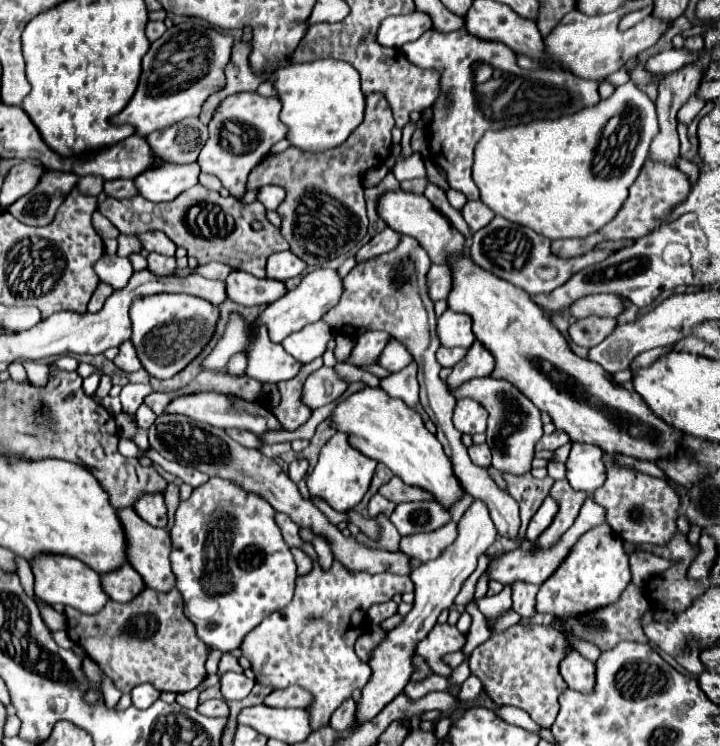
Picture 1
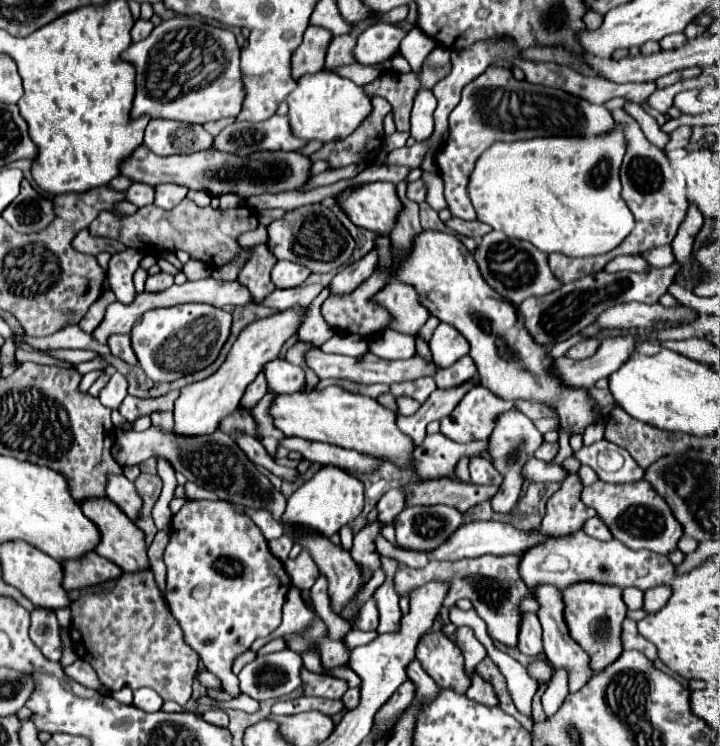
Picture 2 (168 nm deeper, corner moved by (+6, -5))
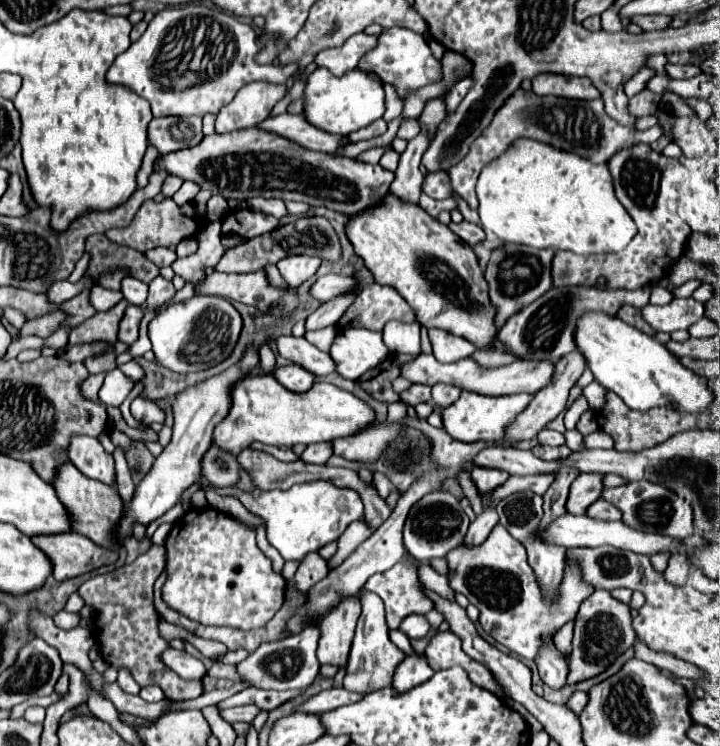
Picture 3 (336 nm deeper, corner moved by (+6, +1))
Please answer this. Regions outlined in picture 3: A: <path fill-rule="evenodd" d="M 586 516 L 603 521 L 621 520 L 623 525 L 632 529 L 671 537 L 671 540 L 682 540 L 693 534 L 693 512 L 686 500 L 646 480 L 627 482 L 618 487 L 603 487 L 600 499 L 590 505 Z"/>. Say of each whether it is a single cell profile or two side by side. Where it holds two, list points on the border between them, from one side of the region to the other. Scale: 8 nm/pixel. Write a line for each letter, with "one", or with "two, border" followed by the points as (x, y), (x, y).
A: two, border (600, 499), (612, 504), (620, 513), (621, 519)

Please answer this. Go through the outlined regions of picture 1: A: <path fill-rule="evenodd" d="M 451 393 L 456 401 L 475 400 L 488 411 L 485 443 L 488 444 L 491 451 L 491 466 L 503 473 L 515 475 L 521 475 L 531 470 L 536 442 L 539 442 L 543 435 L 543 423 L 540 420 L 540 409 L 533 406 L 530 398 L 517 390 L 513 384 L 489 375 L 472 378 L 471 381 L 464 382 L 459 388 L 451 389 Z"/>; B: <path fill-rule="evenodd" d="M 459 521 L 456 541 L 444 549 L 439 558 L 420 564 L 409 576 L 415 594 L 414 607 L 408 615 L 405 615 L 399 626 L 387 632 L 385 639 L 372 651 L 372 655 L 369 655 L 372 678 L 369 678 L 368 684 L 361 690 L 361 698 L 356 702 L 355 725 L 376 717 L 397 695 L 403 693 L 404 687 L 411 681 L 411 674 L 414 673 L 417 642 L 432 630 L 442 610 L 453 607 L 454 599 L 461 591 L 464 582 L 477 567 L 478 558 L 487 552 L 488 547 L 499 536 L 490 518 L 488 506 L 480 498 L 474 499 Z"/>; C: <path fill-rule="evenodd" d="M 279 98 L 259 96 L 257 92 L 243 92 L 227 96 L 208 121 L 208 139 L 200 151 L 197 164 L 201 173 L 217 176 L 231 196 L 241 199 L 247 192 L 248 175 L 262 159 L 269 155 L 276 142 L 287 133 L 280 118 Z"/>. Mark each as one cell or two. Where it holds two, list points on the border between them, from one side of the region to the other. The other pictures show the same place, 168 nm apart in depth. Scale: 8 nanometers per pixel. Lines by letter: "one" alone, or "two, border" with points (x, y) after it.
A: one
B: one
C: one

